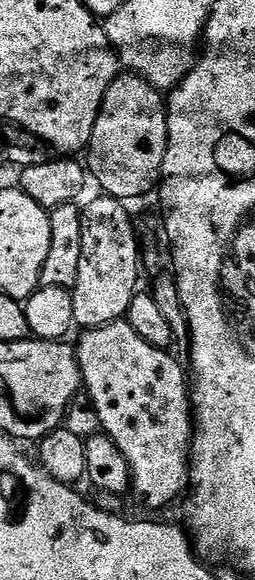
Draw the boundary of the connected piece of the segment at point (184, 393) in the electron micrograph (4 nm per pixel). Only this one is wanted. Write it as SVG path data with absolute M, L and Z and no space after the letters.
M124 320L100 326L98 330L85 330L82 335L75 342L75 349L84 393L89 393L88 401L93 410L99 412L103 433L127 459L133 477L131 494L147 509L161 510L171 505L181 493L182 497L189 486L195 415L191 409L191 386L185 383L186 367L168 349L160 350L147 344L147 340L143 340L143 336L139 336L139 332Z

